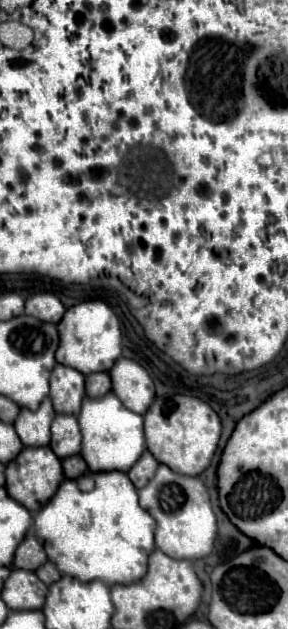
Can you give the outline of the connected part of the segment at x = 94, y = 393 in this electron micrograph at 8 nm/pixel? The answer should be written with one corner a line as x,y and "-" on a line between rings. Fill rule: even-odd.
98,373
98,375
86,375
86,393
88,397
102,397
110,391
110,375

